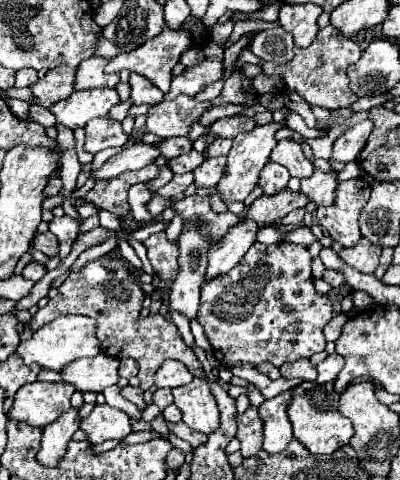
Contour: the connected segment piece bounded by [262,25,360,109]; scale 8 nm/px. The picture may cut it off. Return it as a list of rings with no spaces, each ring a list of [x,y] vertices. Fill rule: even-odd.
[[[328,25],[318,31],[314,43],[306,49],[296,47],[294,49],[294,59],[284,65],[274,65],[274,63],[264,63],[262,73],[280,77],[284,87],[290,91],[296,91],[308,105],[316,105],[322,109],[342,109],[350,107],[358,97],[350,91],[348,87],[348,75],[346,69],[350,63],[360,59],[360,47],[346,37],[340,37],[340,33]]]

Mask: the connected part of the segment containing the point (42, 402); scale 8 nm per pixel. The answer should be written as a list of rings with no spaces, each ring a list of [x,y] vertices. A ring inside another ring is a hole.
[[[26,383],[14,395],[14,405],[8,419],[28,423],[32,427],[46,427],[70,409],[74,387],[68,383]]]

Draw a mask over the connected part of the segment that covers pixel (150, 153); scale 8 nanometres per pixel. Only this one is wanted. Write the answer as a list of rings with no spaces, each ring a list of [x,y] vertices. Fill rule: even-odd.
[[[132,143],[128,149],[120,151],[118,155],[110,157],[100,169],[90,171],[92,179],[112,179],[118,177],[124,171],[132,171],[132,169],[142,169],[150,163],[154,163],[154,159],[158,157],[158,149],[154,145],[142,145],[142,143]]]

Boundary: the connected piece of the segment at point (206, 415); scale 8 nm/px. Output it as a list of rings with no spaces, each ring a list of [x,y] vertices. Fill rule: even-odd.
[[[194,379],[188,385],[172,389],[174,405],[182,411],[182,421],[200,433],[212,433],[218,429],[220,411],[210,387],[204,379]]]

